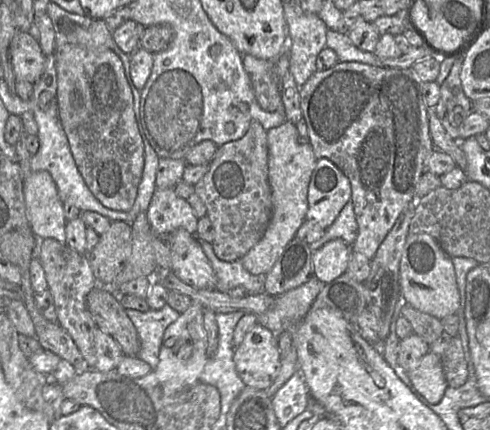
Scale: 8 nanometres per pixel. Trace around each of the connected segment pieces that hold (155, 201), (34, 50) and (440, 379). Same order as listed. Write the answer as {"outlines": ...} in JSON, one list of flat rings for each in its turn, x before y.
{"outlines":[[[157,188,146,210,147,219,153,232,166,237,182,228,192,235,196,234,198,218,191,206,174,189]],[[18,32,10,43,16,80,34,83,44,72,47,56,38,40,28,32]],[[427,353,418,366,407,372,413,387,431,404,438,404,444,397,448,384,444,375,441,356]]]}

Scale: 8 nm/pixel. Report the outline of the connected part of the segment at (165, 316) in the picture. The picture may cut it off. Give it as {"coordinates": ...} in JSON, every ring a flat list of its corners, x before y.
{"coordinates":[[167,304,158,310,146,312,127,309,126,313,136,328,140,350,138,357,149,364,154,370,159,362,159,352,166,328,180,316]]}

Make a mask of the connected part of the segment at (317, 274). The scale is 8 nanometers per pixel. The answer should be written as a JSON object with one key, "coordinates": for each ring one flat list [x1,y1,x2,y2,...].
{"coordinates":[[340,239,332,240,312,254,313,277,329,284,342,276,352,258,351,247]]}

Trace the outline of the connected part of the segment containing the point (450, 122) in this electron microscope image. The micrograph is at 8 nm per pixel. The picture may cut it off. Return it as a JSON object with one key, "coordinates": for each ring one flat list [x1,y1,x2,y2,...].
{"coordinates":[[461,54,450,58,456,60,448,76,440,84,440,99,434,108,447,134,454,140,462,141,460,135,463,121,474,111,460,80,463,58]]}

